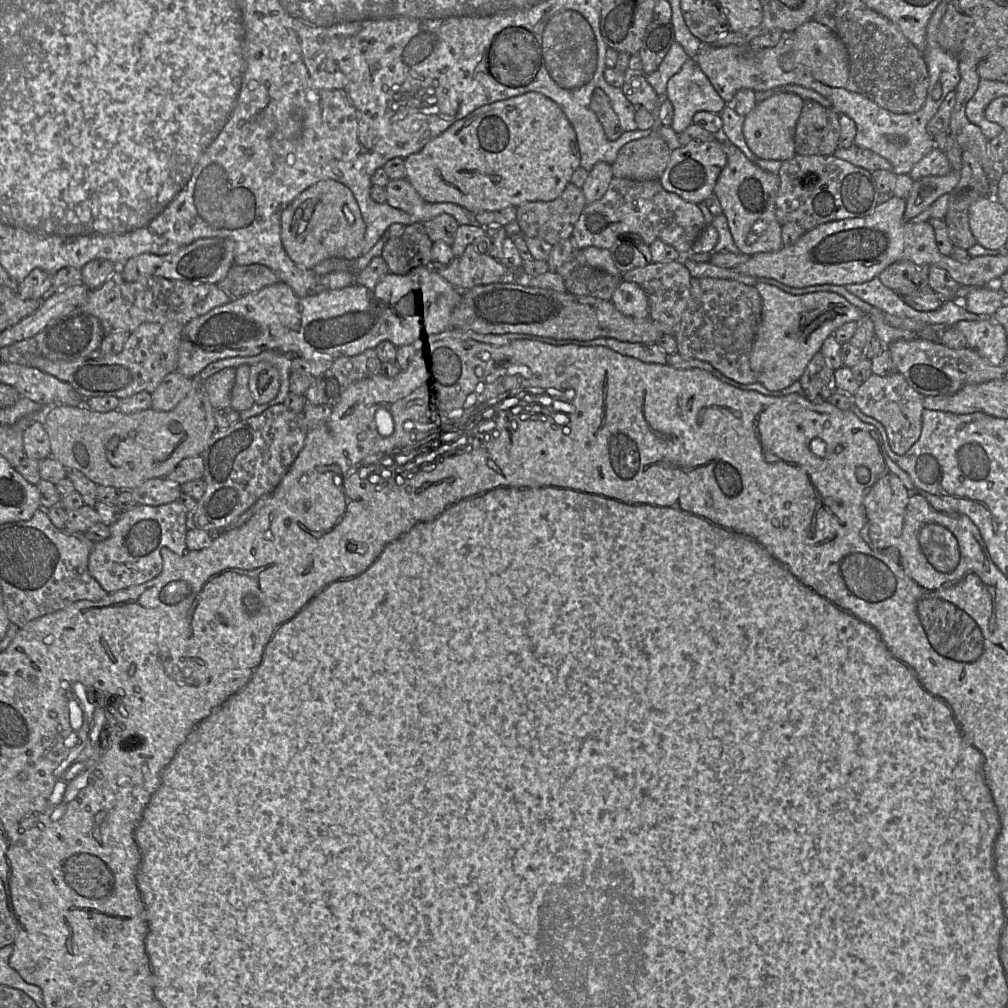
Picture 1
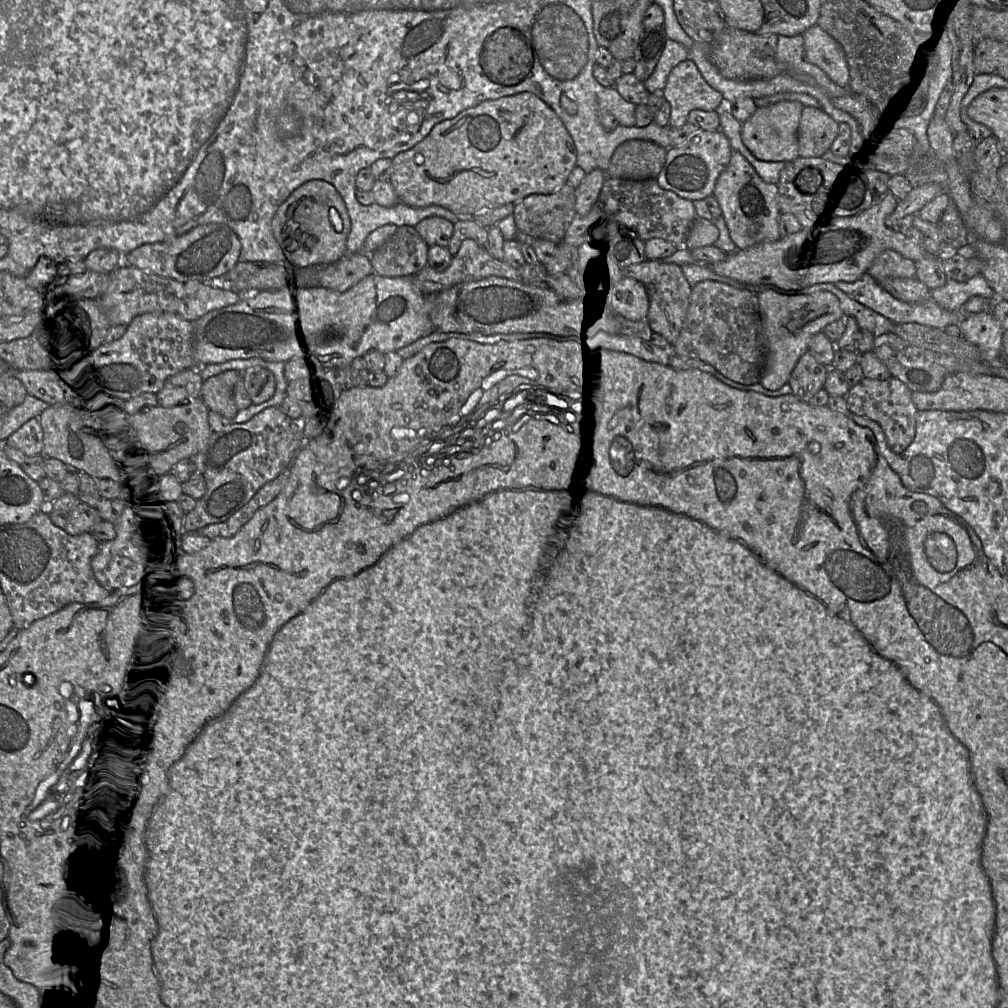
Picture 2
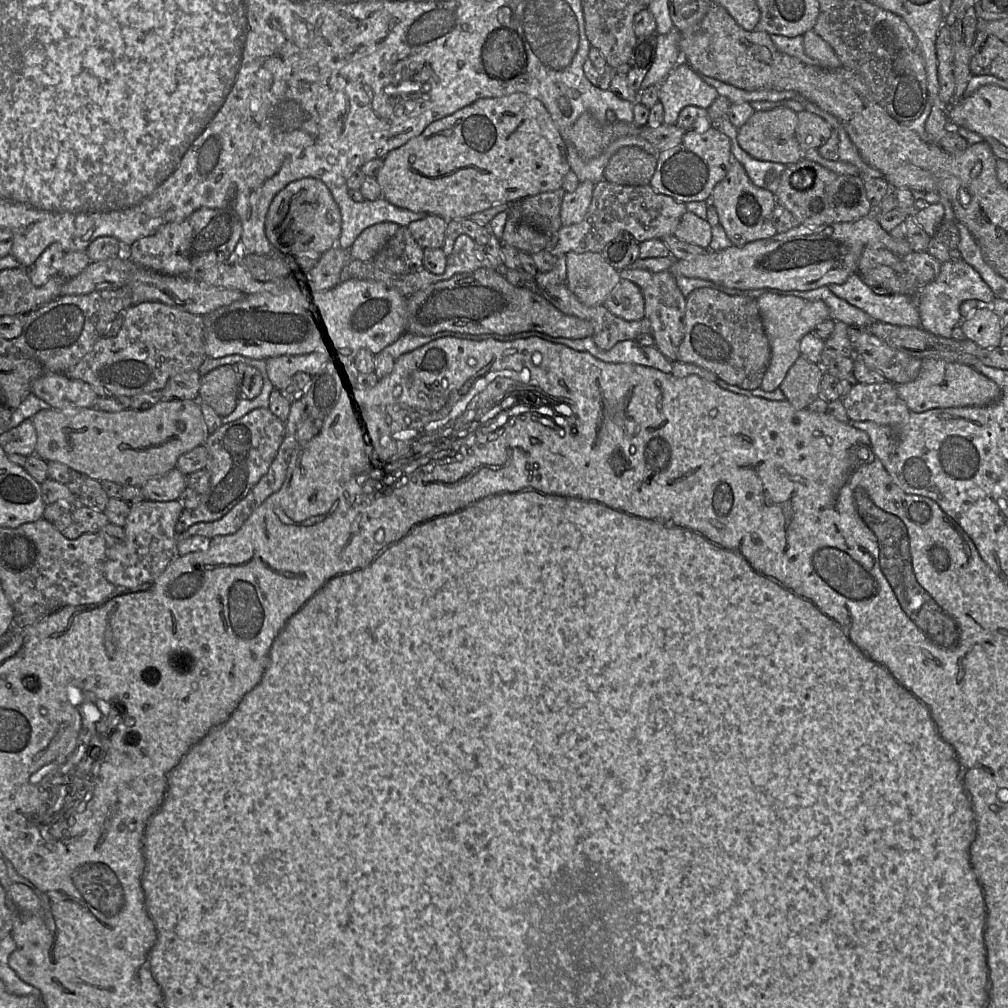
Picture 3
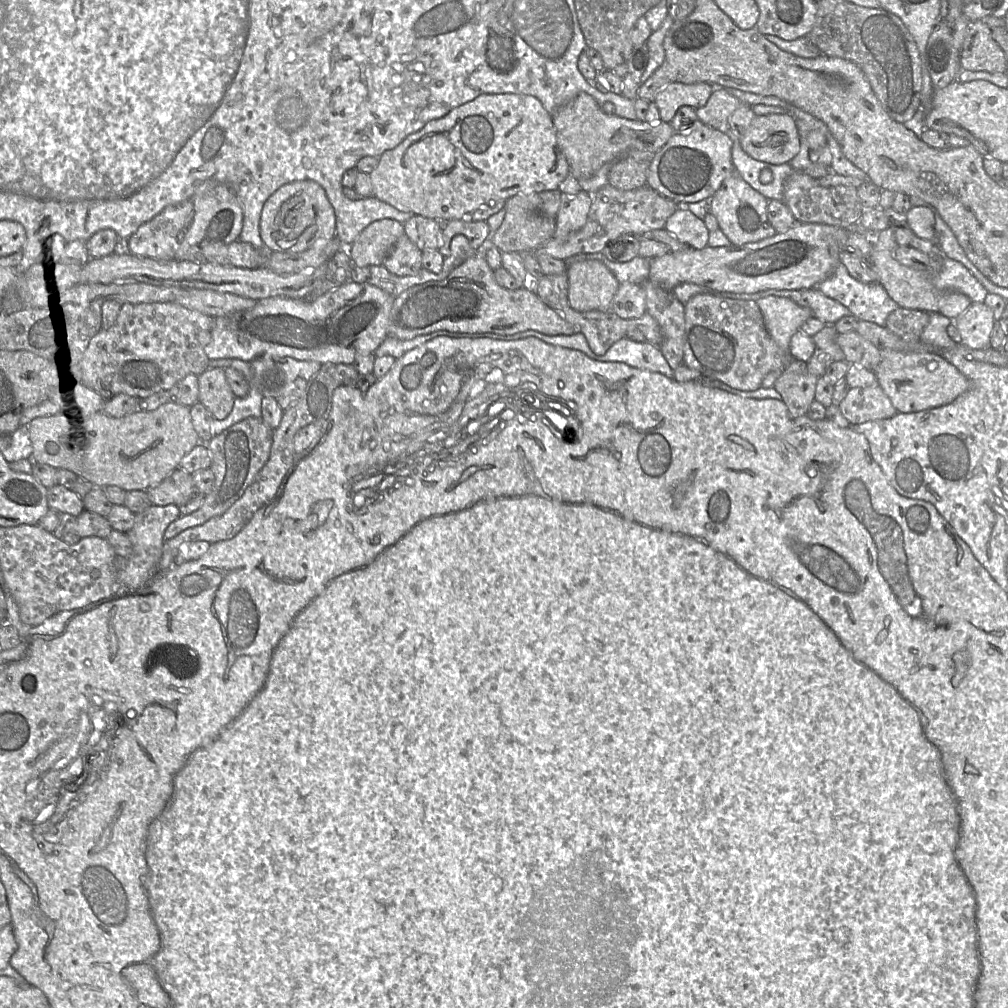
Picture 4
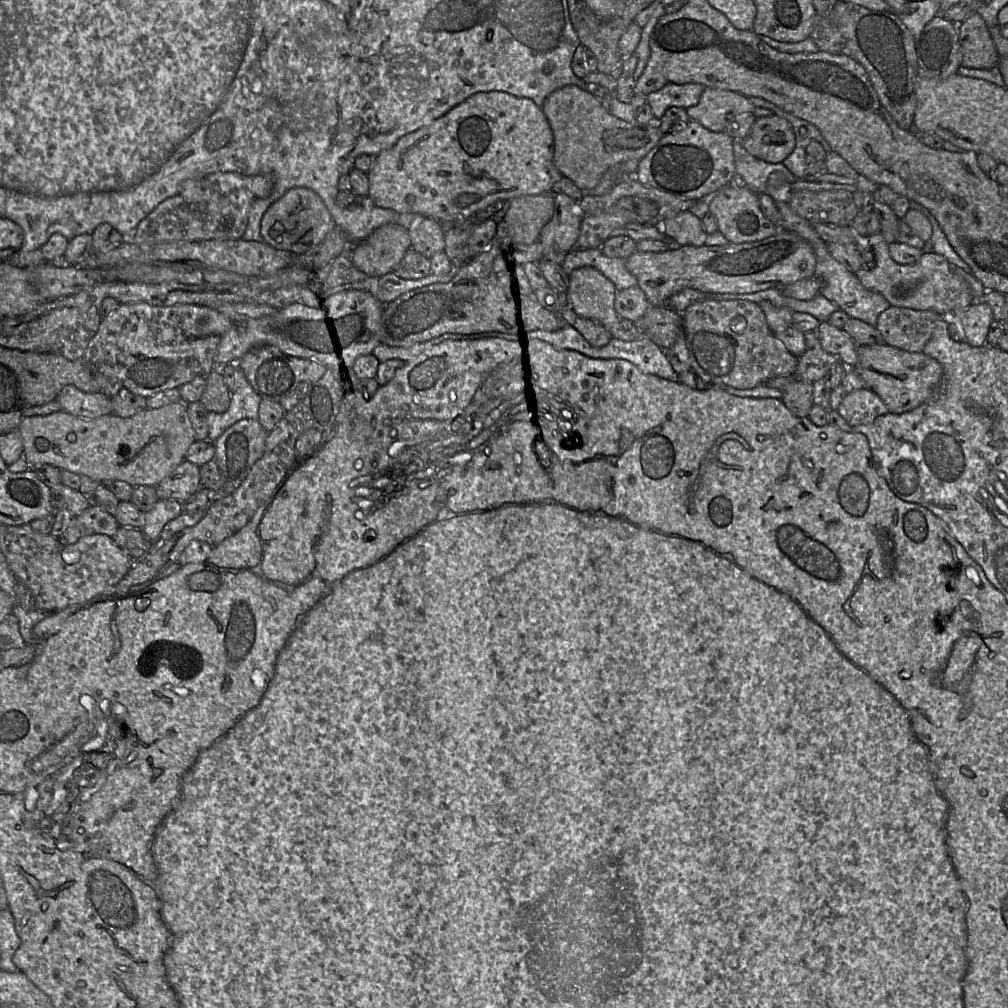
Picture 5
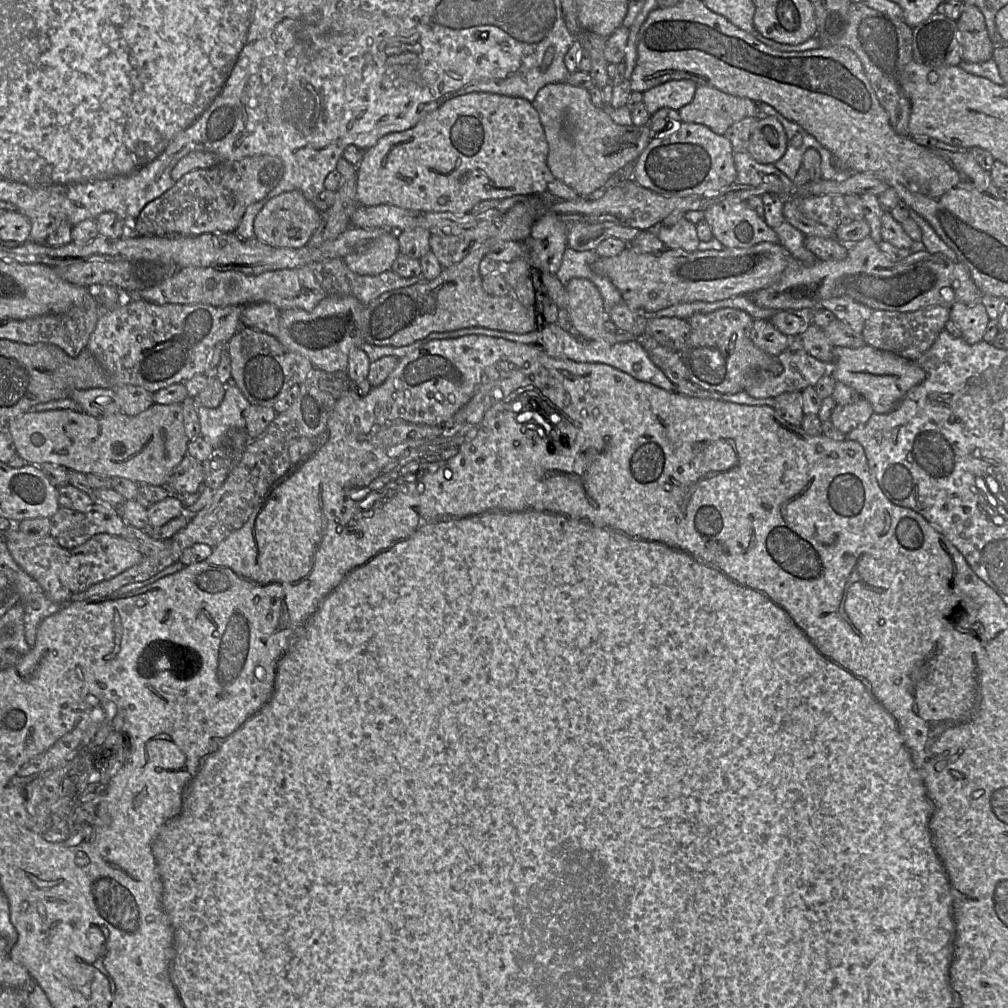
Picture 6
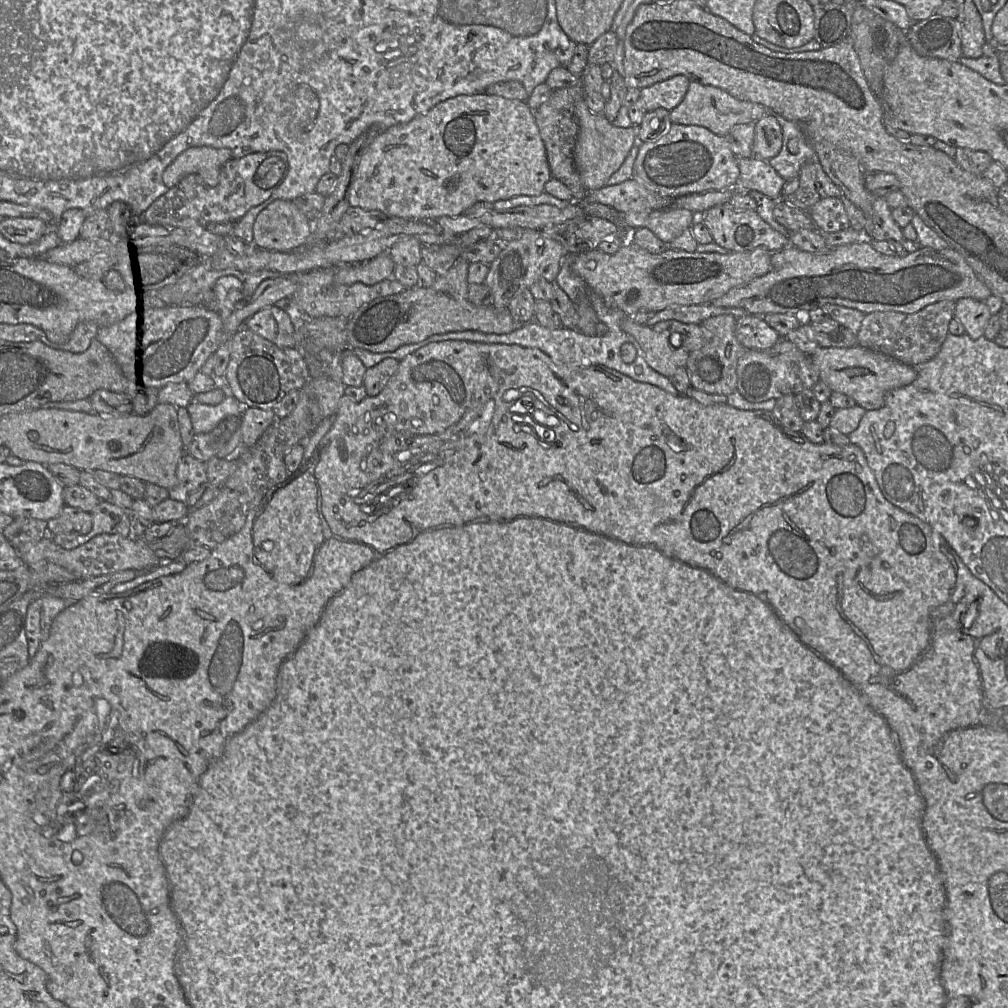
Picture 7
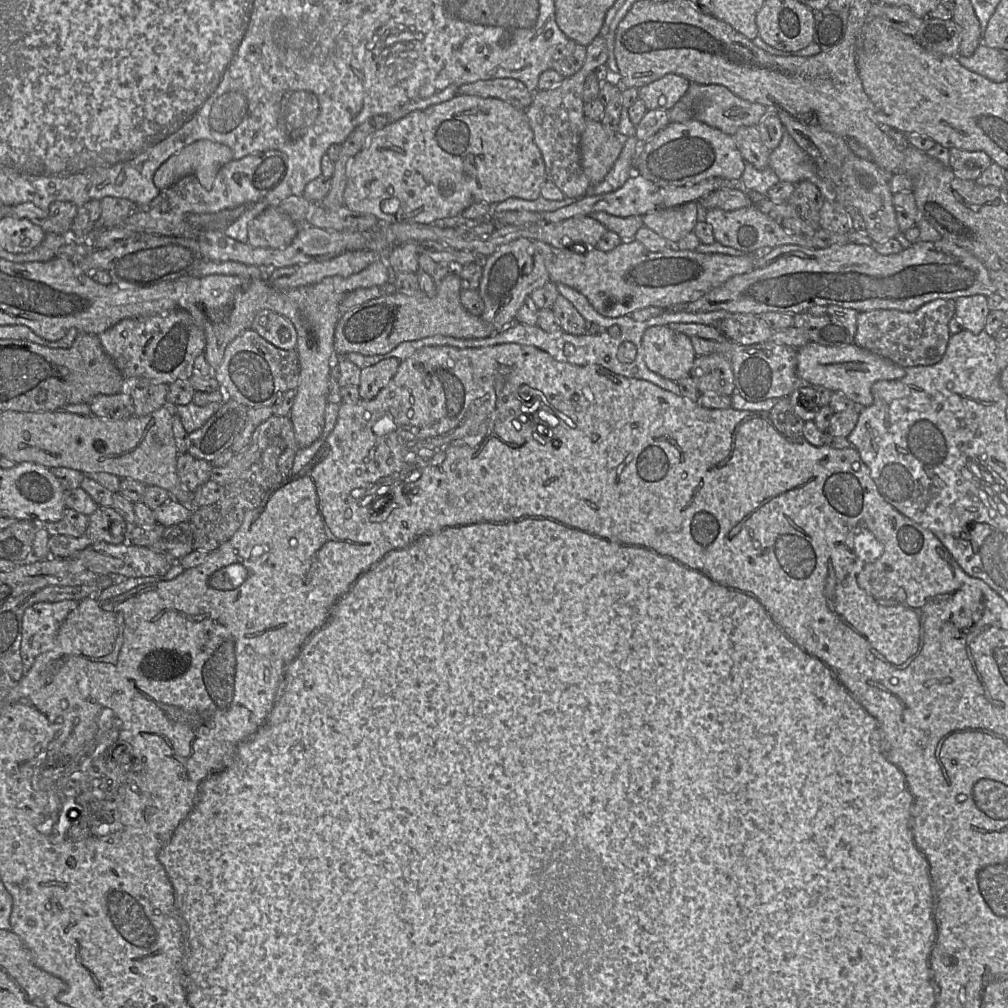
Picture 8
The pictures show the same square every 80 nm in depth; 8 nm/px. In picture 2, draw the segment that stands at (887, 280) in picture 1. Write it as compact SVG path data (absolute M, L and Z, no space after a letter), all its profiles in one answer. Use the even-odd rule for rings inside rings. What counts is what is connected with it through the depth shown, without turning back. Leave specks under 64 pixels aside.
M886 250L871 264L867 274L880 281L888 277L916 278L915 262L904 258L898 252Z

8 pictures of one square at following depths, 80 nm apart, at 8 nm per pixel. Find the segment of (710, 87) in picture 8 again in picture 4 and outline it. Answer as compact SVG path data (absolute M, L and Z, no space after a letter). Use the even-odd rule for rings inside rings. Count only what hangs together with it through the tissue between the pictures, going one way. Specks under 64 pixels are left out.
M715 87L707 103L696 109L698 119L705 125L726 132L730 115L743 104L723 87Z

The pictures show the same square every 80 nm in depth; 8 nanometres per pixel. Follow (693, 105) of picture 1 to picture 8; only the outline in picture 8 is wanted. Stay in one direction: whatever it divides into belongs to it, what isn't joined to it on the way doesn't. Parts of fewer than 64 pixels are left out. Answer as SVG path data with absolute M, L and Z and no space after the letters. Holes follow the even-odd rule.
M667 74L639 88L639 98L644 102L647 110L663 108L671 110L684 96L690 82L677 74Z

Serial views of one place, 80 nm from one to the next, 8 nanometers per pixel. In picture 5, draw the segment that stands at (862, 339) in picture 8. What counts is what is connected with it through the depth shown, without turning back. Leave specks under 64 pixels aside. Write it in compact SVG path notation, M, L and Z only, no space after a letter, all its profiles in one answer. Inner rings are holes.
M890 306L875 325L883 343L907 352L921 352L932 336L940 316L932 310Z

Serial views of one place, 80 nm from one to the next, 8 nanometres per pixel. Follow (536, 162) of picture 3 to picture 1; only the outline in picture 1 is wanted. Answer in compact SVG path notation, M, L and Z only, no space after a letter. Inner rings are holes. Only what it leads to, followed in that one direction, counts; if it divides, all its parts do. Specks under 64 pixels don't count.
M529 92L520 96L484 105L452 124L437 137L430 140L419 152L404 159L405 179L427 203L452 203L473 215L481 212L495 212L508 207L518 207L526 202L550 202L558 198L570 183L572 174L580 167L580 153L576 133L561 108L546 96Z

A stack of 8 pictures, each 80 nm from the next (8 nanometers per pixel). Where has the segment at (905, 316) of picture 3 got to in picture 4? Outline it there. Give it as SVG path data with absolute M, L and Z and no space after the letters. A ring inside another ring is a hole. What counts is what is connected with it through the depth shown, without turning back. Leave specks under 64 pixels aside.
M841 263L817 288L848 308L859 321L873 322L880 326L885 326L889 314L900 307L880 283L856 280Z

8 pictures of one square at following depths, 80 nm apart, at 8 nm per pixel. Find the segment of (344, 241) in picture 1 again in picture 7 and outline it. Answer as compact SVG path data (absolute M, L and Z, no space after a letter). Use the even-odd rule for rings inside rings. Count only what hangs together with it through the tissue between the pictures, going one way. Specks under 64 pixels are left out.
M276 200L253 223L253 245L271 252L295 252L312 242L314 224L293 201Z

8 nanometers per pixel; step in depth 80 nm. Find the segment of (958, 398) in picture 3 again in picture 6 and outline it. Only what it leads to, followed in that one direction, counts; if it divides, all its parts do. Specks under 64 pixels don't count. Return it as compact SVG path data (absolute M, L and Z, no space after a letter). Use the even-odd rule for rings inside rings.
M867 344L859 348L834 346L832 353L834 360L830 364L830 372L835 380L855 389L869 401L875 413L893 411L907 392L926 378L926 372L916 361Z

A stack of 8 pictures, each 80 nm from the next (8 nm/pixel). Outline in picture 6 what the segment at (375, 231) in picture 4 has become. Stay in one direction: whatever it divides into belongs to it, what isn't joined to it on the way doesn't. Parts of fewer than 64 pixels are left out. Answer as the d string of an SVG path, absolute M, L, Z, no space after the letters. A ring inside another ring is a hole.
M382 232L367 247L344 258L348 268L360 276L377 276L391 270L399 256L397 234Z

